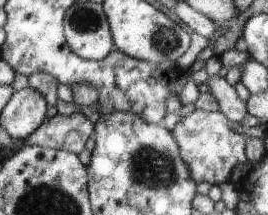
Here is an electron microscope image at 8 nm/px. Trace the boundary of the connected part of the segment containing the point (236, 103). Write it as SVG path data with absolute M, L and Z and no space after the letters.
M213 75L206 79L205 84L209 86L209 93L216 100L221 113L237 123L245 119L248 111L246 103L238 97L235 88L224 77Z

